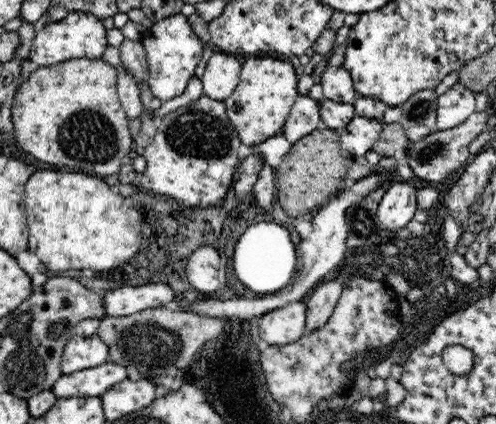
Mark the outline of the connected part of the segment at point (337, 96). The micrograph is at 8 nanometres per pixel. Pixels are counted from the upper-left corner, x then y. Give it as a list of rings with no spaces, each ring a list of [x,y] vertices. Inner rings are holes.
[[[328,66],[321,75],[320,83],[325,99],[334,100],[338,103],[353,104],[355,98],[359,95],[354,89],[351,74],[342,67]]]

